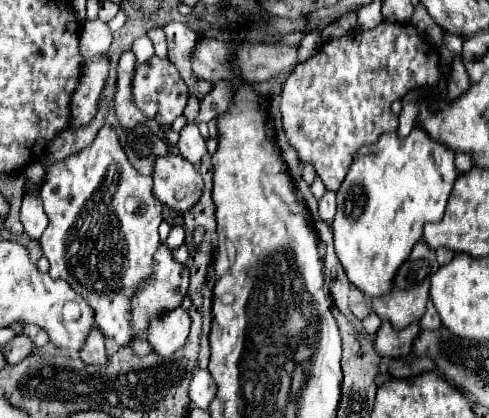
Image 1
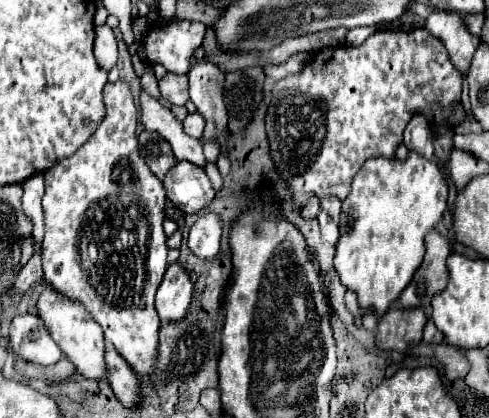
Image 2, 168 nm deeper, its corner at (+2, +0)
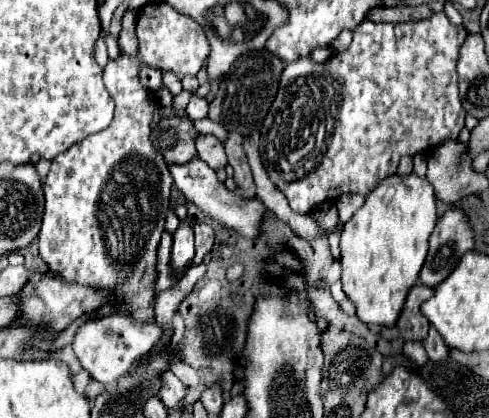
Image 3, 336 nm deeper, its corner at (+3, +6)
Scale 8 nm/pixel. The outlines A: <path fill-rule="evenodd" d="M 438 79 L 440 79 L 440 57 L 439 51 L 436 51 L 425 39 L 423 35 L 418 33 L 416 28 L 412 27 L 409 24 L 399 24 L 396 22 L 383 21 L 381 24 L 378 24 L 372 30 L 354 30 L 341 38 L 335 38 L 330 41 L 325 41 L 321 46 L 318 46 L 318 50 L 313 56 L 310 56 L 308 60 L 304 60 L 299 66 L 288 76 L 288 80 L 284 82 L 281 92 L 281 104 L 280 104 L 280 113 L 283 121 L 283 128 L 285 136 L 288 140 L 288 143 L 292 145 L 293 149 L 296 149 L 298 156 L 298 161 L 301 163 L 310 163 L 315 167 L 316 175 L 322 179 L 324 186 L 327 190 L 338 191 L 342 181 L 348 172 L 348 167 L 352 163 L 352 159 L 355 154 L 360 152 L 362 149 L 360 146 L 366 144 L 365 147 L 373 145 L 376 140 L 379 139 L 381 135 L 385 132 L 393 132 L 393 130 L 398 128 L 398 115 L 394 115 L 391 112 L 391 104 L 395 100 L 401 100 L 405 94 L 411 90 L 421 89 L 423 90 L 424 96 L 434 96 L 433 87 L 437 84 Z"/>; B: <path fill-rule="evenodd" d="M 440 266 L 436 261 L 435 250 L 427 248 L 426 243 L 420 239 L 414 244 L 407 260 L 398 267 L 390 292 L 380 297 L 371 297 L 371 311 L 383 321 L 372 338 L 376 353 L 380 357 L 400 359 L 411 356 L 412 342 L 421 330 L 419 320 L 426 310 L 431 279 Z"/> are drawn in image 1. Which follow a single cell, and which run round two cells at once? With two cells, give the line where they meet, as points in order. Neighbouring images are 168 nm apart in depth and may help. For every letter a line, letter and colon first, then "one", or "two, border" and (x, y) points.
A: one
B: two, border (383, 321), (386, 320), (397, 329), (413, 321), (418, 322)

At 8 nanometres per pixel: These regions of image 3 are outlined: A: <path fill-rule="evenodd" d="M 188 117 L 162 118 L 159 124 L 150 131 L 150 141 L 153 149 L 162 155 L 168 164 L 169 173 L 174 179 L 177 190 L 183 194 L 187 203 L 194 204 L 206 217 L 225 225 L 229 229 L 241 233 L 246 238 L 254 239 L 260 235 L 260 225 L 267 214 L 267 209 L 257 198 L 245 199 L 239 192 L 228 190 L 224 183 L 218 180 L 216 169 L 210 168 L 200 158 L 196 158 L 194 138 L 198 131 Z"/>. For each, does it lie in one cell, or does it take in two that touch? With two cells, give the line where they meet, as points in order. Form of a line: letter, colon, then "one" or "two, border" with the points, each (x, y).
A: two, border (195, 157), (185, 163), (168, 165)

